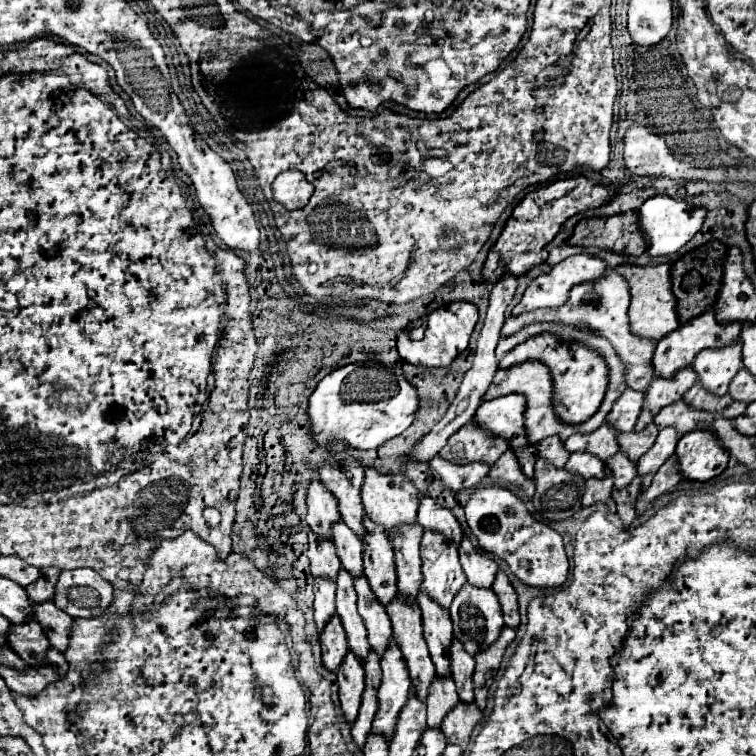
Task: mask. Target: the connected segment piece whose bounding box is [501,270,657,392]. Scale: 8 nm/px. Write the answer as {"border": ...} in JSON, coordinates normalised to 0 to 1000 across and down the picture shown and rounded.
{"border":[[[800,357],[800,362],[795,368],[790,368],[787,373],[771,373],[771,376],[758,378],[753,397],[739,407],[713,407],[705,413],[673,418],[663,442],[673,444],[673,442],[684,439],[687,434],[692,434],[697,429],[708,429],[708,426],[747,426],[747,429],[758,429],[763,434],[779,431],[779,437],[806,447],[806,452],[811,452],[811,458],[816,458],[816,468],[821,468],[821,476],[827,479],[827,484],[832,484],[832,495],[827,497],[829,511],[851,519],[851,516],[856,516],[856,511],[866,500],[864,466],[866,466],[869,450],[840,444],[832,437],[832,418],[829,418],[832,397],[835,397],[835,386],[832,386],[829,370],[821,368],[821,362],[813,357]]]}

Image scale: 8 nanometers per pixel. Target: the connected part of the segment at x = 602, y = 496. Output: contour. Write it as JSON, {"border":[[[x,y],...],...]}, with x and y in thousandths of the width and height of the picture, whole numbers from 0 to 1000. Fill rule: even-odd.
{"border":[[[803,630],[803,632],[782,632],[776,638],[776,648],[774,648],[774,656],[771,656],[771,669],[784,669],[790,667],[792,661],[803,661],[808,656],[808,648],[811,648],[811,632]]]}

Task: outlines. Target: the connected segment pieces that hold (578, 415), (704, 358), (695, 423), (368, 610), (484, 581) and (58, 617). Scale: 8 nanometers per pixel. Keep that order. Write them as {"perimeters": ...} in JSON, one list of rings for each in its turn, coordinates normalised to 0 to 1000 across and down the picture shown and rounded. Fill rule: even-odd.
{"perimeters":[[[[713,442],[689,452],[676,466],[671,466],[660,479],[660,487],[676,487],[700,474],[710,474],[726,484],[731,505],[734,505],[731,540],[739,553],[745,553],[750,561],[769,561],[787,548],[787,542],[798,532],[803,508],[806,508],[806,484],[790,463],[782,463],[771,455],[753,452],[753,450],[742,452],[742,447],[731,442]]],[[[972,450],[948,463],[927,463],[917,479],[917,487],[925,497],[925,505],[940,521],[956,524],[980,487],[980,450]]],[[[896,529],[896,532],[880,537],[866,550],[866,561],[869,561],[869,566],[890,563],[890,566],[896,566],[898,574],[909,574],[922,566],[938,566],[943,561],[943,550],[933,542],[914,540],[906,529]]],[[[475,762],[470,767],[470,780],[475,788],[475,794],[472,794],[475,812],[483,820],[483,828],[488,836],[488,852],[493,854],[493,860],[499,860],[499,865],[507,865],[515,844],[520,841],[509,802],[499,794],[499,788],[493,786],[483,762]]],[[[618,706],[612,709],[612,714],[607,720],[607,735],[610,735],[612,757],[626,775],[649,775],[652,772],[652,765],[660,754],[657,743],[642,733],[636,733],[626,722],[626,717],[620,714]]],[[[70,794],[44,799],[44,812],[46,812],[46,820],[54,825],[54,831],[60,833],[65,852],[73,860],[86,862],[89,852],[91,852],[91,836],[94,836],[97,817],[91,817],[91,812],[75,807]]]]}

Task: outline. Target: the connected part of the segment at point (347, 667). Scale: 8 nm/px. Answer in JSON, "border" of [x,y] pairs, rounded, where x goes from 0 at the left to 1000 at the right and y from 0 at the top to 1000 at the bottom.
{"border":[[[459,862],[459,868],[454,870],[443,892],[446,892],[446,905],[448,905],[448,926],[451,926],[454,944],[462,955],[467,955],[472,950],[478,918],[483,910],[480,876],[467,862]]]}

